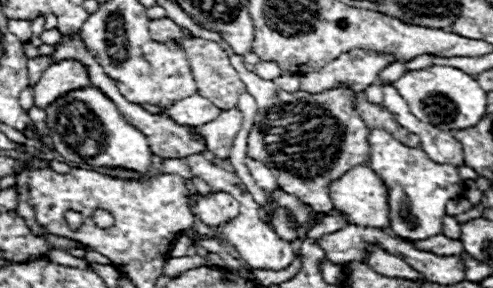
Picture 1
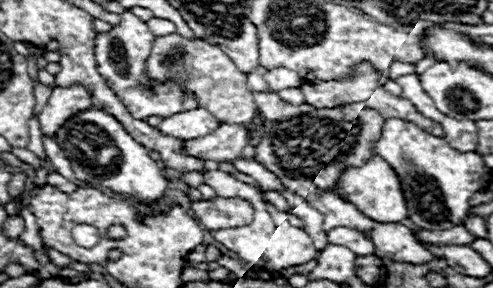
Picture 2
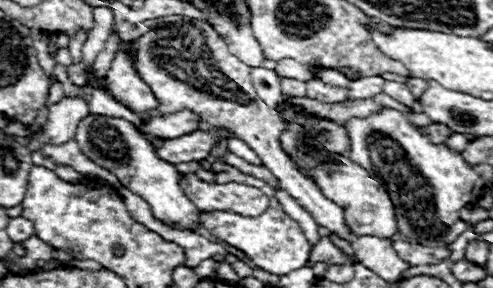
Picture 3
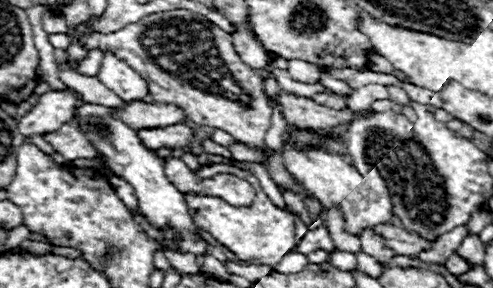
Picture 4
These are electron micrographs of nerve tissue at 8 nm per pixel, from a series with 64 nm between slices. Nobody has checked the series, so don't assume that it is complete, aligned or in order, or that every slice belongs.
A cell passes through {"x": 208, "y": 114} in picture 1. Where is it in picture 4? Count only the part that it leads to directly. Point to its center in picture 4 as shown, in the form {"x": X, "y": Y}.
{"x": 142, "y": 115}

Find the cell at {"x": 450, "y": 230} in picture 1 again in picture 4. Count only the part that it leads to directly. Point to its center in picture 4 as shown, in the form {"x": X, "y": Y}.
{"x": 473, "y": 249}

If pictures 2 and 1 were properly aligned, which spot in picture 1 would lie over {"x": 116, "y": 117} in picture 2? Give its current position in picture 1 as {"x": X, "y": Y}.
{"x": 108, "y": 101}

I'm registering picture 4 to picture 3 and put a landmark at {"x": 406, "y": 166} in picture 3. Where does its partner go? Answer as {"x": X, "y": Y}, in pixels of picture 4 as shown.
{"x": 419, "y": 161}

